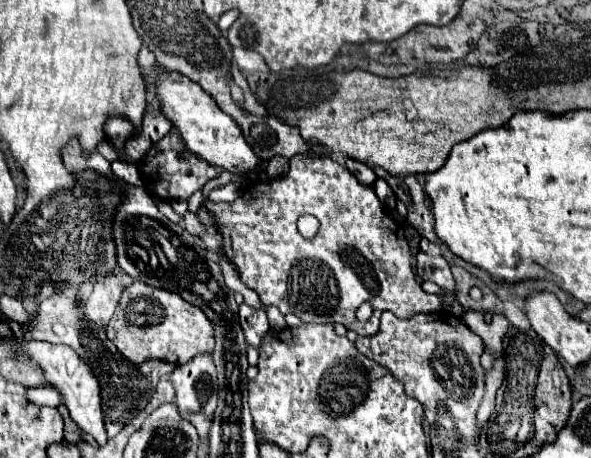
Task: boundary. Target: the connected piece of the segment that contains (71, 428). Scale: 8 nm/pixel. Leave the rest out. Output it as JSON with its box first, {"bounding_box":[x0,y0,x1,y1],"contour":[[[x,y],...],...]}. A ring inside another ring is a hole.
{"bounding_box":[58,404,84,442],"contour":[[[62,404],[58,410],[62,410],[62,414],[64,414],[64,422],[66,422],[66,432],[64,432],[64,440],[66,442],[82,442],[84,438],[82,438],[82,432],[80,432],[80,428],[76,428],[76,424],[72,422],[72,418],[70,418],[70,412],[68,412],[68,408]]]}

